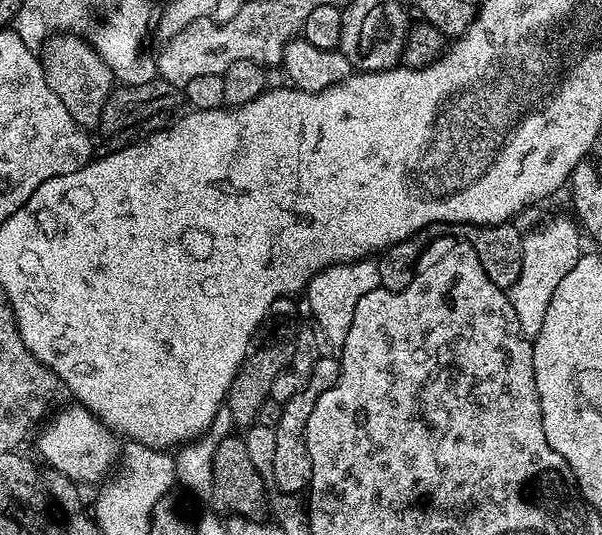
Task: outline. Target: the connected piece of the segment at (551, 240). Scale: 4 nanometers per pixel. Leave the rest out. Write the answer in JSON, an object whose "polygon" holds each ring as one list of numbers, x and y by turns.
{"polygon":[[561,218,558,222,549,222,542,230,534,234,526,233,523,237,523,268,519,268,519,280,508,290,511,308,515,308,515,316,519,316,519,328,525,337,532,340,539,336,539,328,543,328,543,320,547,317,547,304,551,304,551,296,559,288,559,280,567,276,580,260,582,231,578,223]]}

